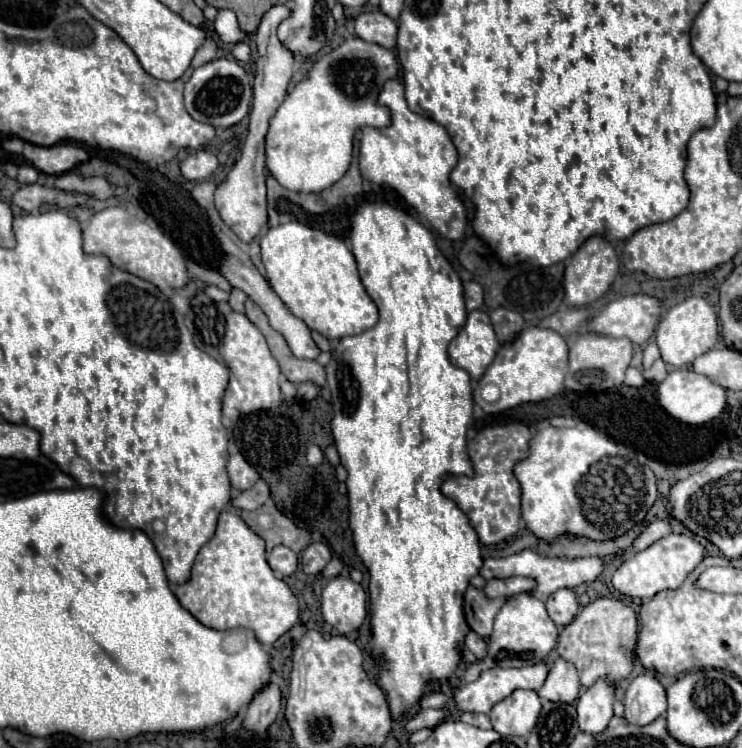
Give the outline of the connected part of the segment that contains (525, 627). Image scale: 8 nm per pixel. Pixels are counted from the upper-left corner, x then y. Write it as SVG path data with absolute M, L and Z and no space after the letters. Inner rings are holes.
M520 594L512 600L508 600L502 606L502 610L498 612L496 622L494 622L492 640L488 646L488 654L482 662L470 664L466 668L464 680L474 682L482 670L496 668L496 666L498 668L522 668L522 666L540 664L554 650L556 644L558 644L558 628L554 622L550 622L550 616L548 616L544 604L538 598L534 598L532 594Z

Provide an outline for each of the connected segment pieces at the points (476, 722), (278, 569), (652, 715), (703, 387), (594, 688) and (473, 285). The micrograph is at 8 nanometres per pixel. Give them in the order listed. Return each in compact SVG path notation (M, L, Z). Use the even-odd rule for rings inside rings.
M466 712L460 716L462 722L466 724L472 724L472 726L478 726L478 728L492 728L490 726L490 718L486 714L472 714L472 712Z
M276 546L268 556L268 564L278 576L292 576L298 568L298 558L290 548Z
M654 672L638 674L624 694L624 718L630 724L646 726L666 712L666 690Z
M680 368L670 370L668 376L656 384L656 398L660 406L676 420L686 424L704 424L714 420L726 406L726 390L714 382L710 382L706 376L696 374L694 370Z
M600 678L594 682L588 690L580 694L576 700L576 710L578 710L578 724L582 732L602 732L606 724L612 718L612 706L616 700L618 686L612 684L608 678Z
M466 282L464 292L466 292L466 308L468 308L468 312L482 308L482 304L484 304L484 288L478 282Z

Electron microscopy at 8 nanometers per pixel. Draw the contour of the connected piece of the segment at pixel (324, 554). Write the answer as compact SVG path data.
M314 542L302 552L302 570L306 574L320 574L330 562L332 552L324 542Z

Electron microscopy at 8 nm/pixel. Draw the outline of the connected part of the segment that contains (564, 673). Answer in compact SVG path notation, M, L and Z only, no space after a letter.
M556 658L550 664L548 678L544 680L538 694L552 702L572 704L580 694L580 682L578 682L576 668L570 666L570 662L566 662L564 658Z

